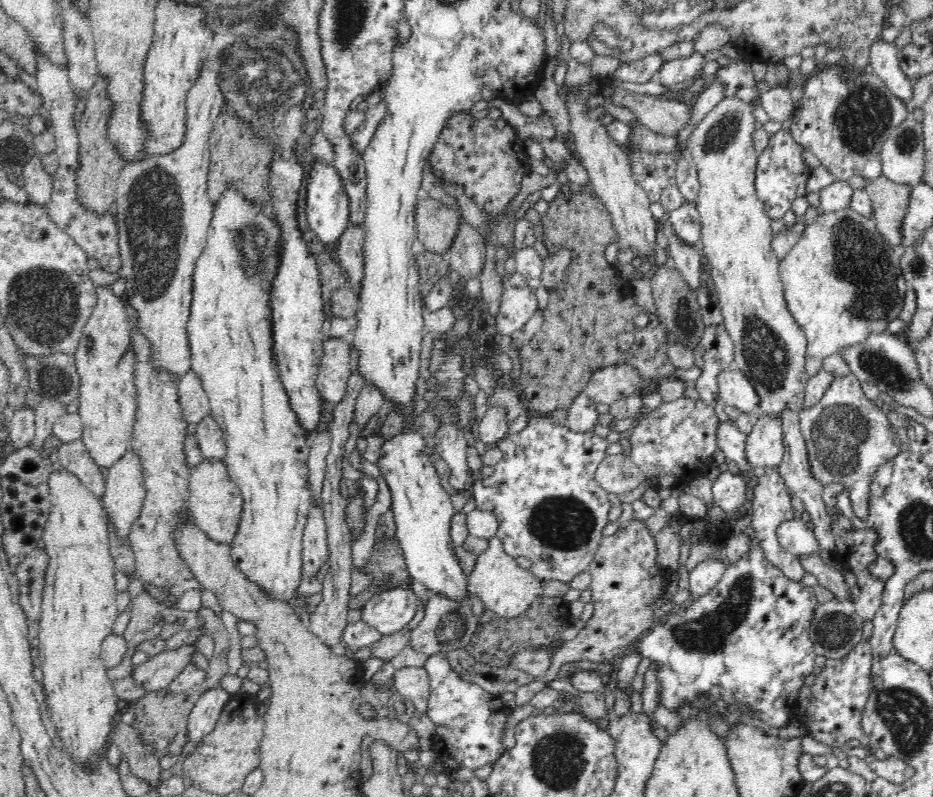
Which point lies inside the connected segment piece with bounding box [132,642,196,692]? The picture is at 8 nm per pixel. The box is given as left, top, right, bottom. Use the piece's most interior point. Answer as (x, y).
(160, 670)

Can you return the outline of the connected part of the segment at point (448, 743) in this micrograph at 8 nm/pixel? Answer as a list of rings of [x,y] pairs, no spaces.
[[[445,653],[427,657],[424,667],[430,677],[431,693],[426,713],[432,722],[434,722],[434,725],[436,725],[432,748],[438,756],[436,762],[441,764],[446,774],[457,773],[463,769],[475,771],[478,768],[482,769],[492,764],[494,766],[502,758],[507,748],[503,742],[508,722],[506,720],[508,713],[506,706],[502,702],[499,702],[496,694],[494,695],[494,693],[482,689],[480,685],[460,679],[460,675],[452,671]]]

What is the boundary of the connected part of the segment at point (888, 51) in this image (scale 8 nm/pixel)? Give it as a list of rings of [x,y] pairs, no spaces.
[[[878,38],[870,48],[868,67],[877,73],[886,85],[886,88],[894,96],[901,98],[904,102],[912,96],[913,81],[906,77],[898,63],[898,50],[894,43],[888,43]]]

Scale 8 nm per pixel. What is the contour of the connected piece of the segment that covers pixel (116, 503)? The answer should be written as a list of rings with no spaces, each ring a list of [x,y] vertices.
[[[128,450],[107,471],[101,502],[119,536],[128,537],[146,496],[140,457]]]

